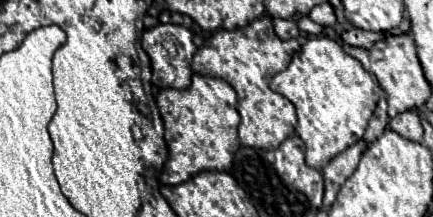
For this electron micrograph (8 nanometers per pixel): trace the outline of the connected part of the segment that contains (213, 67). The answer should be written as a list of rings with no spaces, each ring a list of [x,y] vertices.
[[[260,17],[248,27],[226,31],[220,29],[214,33],[206,45],[194,53],[192,71],[198,75],[210,75],[230,83],[238,95],[238,113],[242,117],[238,135],[240,143],[246,147],[258,149],[278,149],[278,145],[294,133],[296,129],[296,111],[294,105],[284,97],[274,93],[268,83],[274,73],[286,69],[290,63],[290,53],[295,50],[287,48],[287,41],[276,35],[272,19]]]

